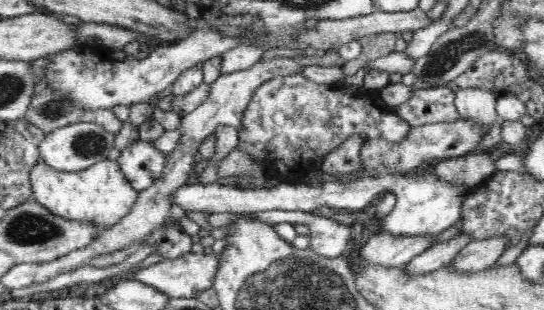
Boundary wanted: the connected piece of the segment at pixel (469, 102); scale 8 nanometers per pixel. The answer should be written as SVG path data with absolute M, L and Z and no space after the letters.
M465 88L454 91L454 103L460 118L474 122L488 134L497 118L496 98L494 92L487 92L480 88Z

